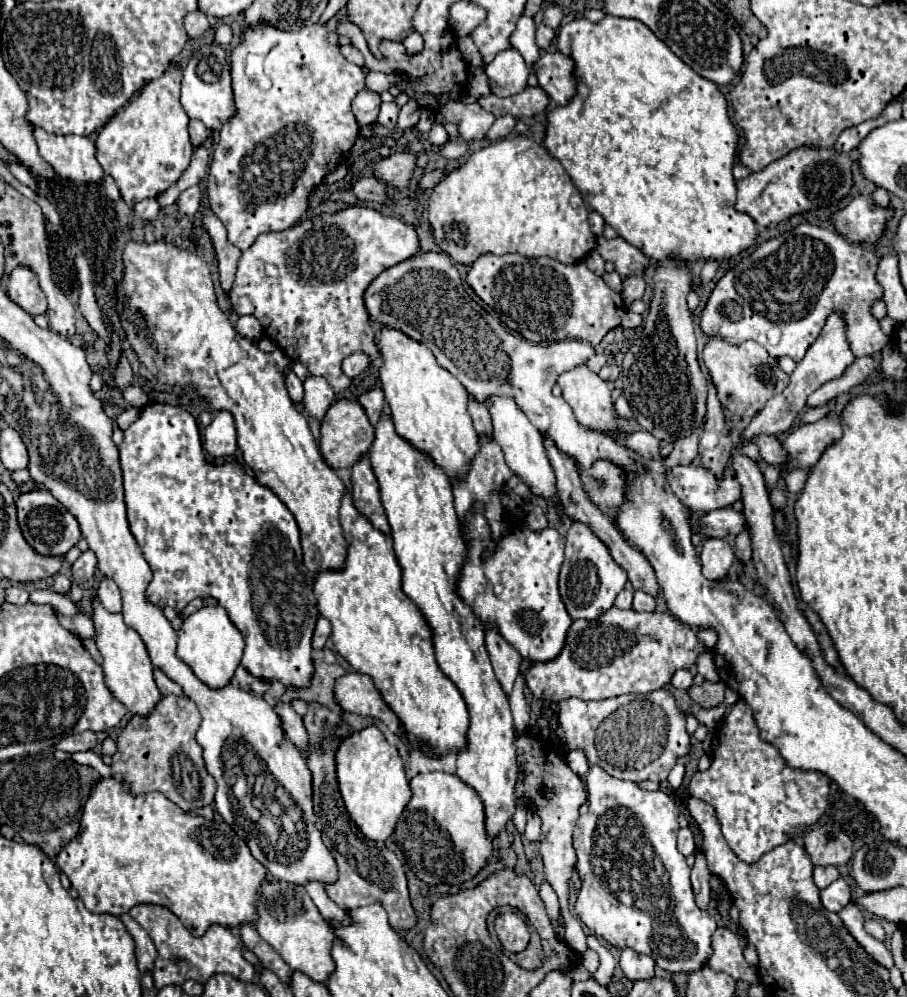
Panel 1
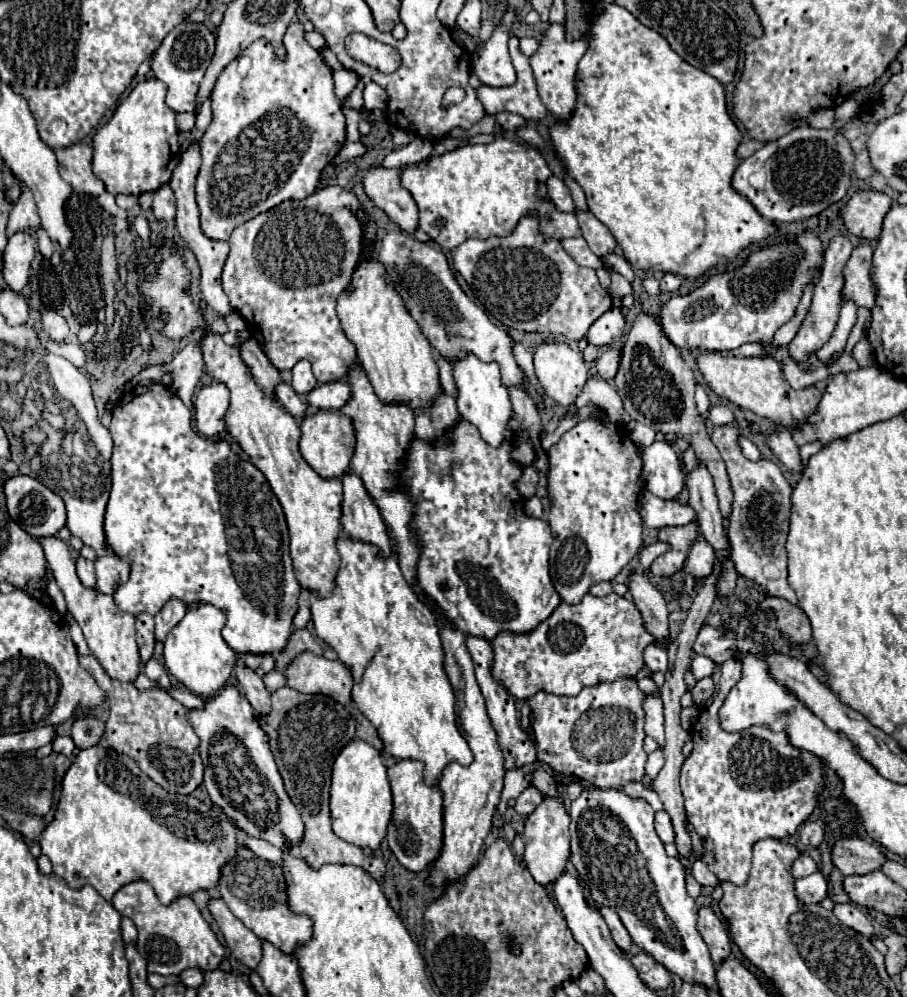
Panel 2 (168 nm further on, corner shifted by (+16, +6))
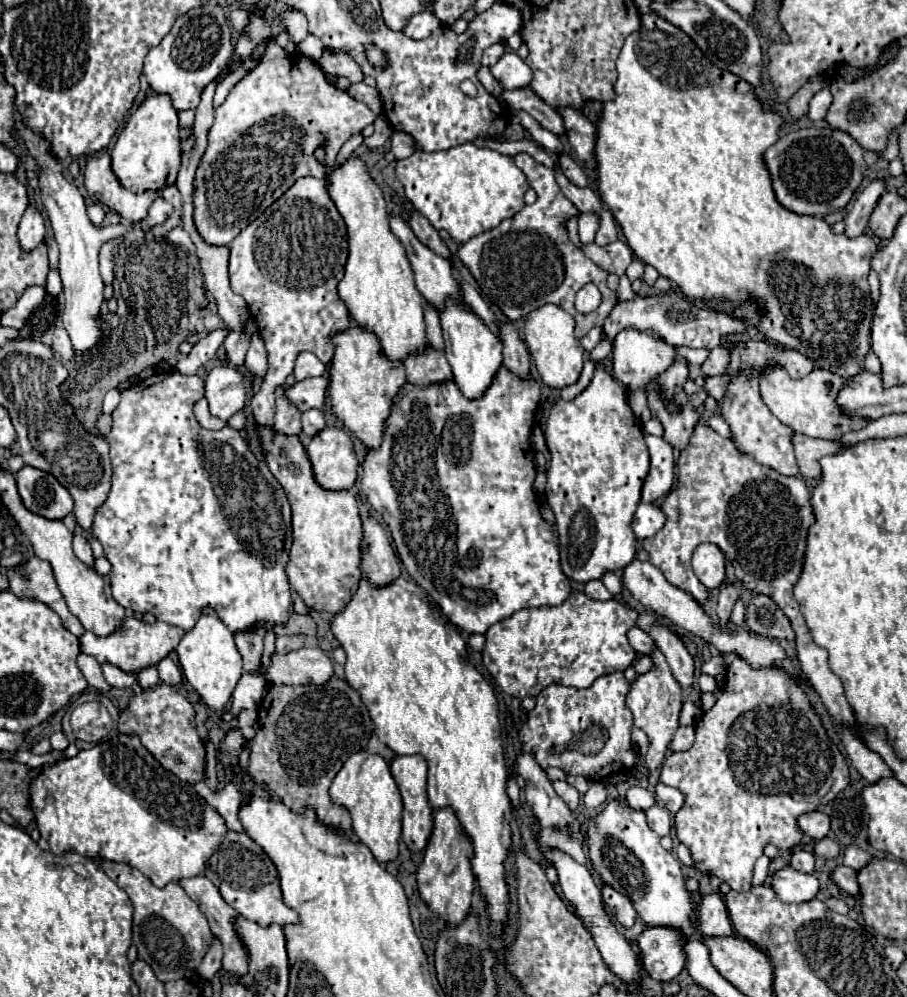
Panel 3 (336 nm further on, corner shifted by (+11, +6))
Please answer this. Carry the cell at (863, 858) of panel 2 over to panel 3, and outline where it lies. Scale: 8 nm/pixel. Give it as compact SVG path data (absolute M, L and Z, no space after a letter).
M827 837L815 843L815 855L819 855L819 857L825 857L825 859L835 859L839 853L841 853L839 843L835 843L835 841L827 839Z

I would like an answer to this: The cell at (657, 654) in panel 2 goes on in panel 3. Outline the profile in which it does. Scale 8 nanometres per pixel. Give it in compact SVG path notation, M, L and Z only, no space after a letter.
M633 627L631 631L629 631L629 645L639 653L639 655L651 655L653 653L653 649L655 649L655 643L653 643L653 639L645 633L645 631L641 631L641 629L637 629L637 627Z

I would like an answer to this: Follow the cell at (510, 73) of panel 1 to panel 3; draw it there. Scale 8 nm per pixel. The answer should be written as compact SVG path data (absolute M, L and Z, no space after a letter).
M505 53L495 65L491 65L493 77L501 83L503 89L519 89L531 83L531 69L523 63L519 55Z

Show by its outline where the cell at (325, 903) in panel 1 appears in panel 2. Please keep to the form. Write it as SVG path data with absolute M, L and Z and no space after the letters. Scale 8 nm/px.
M238 829L236 839L238 839L240 845L250 847L258 857L264 857L264 859L268 859L268 861L274 861L276 865L282 867L282 851L280 851L280 847L276 847L276 845L272 845L272 843L260 839L260 837L248 837L248 835L244 833L244 829Z

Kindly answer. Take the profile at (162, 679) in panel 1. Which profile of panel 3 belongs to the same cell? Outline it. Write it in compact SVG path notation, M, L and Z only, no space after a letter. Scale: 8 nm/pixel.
M169 657L159 661L157 669L159 669L159 679L165 685L177 685L181 681L181 671L179 671L179 667Z

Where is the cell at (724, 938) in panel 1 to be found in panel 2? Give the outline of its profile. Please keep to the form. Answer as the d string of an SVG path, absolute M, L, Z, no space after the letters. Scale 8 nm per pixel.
M702 905L698 909L698 931L710 949L712 961L718 965L730 955L730 937L724 923L718 919L712 907Z

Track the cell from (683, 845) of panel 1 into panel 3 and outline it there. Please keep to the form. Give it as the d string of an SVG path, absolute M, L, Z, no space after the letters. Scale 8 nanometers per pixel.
M655 803L651 809L647 809L647 821L649 821L649 827L657 835L669 835L671 833L673 819L671 819L671 813L661 803Z

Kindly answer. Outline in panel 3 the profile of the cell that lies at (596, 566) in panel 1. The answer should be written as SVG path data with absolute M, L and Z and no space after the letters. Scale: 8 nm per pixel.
M597 369L591 385L573 401L559 399L547 417L545 439L551 453L551 467L547 471L545 495L555 513L561 569L571 581L589 583L601 579L607 571L625 569L637 555L639 541L631 523L649 473L649 451L639 425L627 405L627 391L605 369Z

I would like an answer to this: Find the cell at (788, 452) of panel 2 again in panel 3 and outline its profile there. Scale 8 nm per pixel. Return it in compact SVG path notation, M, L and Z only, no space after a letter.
M795 433L791 437L791 441L793 441L793 447L795 447L799 473L805 479L819 479L821 477L819 459L825 457L825 455L833 455L837 451L843 451L841 445L833 445L831 441L813 439L813 437L805 437L805 435L799 435L799 433Z

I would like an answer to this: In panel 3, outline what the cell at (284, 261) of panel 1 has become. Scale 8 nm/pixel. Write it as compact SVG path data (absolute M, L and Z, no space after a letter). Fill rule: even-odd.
M313 177L297 179L295 185L281 199L277 199L269 209L265 209L265 213L257 217L249 227L245 227L229 245L231 289L247 301L251 319L257 323L257 331L265 341L265 349L269 357L269 371L263 379L261 389L255 393L249 405L249 411L259 425L273 425L273 415L275 415L273 391L277 385L285 383L287 375L293 373L293 363L297 355L301 351L311 351L325 365L331 365L335 353L333 335L347 331L351 325L345 303L337 295L337 285L343 279L345 263L349 255L347 247L349 247L347 225L329 197L327 181ZM287 229L289 229L289 245L291 245L289 255L287 255Z

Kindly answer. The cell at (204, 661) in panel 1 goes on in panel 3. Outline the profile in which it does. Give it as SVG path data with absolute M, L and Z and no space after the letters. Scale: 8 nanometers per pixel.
M201 615L197 625L183 635L175 649L179 663L183 667L183 675L189 681L189 685L201 695L201 699L207 703L209 709L221 711L225 703L229 701L243 669L241 669L241 653L235 647L233 633L223 625L223 621L213 615Z

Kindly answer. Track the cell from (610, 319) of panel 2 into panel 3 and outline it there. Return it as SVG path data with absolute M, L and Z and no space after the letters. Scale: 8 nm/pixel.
M661 293L657 297L635 297L631 301L619 301L609 317L603 323L603 333L605 339L615 339L619 331L625 329L637 329L637 331L653 331L659 335L667 345L673 347L691 347L691 349L715 349L727 341L727 337L735 333L745 333L747 323L743 319L737 319L725 311L715 311L715 309L699 309L691 305L691 301L677 297L675 293Z

